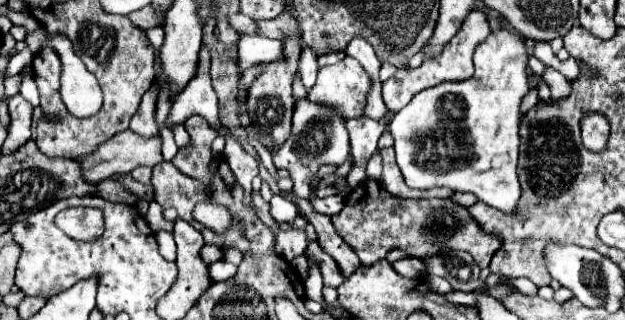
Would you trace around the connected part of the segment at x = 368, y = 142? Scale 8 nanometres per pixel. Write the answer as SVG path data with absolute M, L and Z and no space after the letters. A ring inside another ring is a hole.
M388 116L384 120L372 120L372 118L346 120L346 130L350 134L350 146L352 146L352 156L354 156L354 164L346 182L352 188L356 188L360 182L366 180L366 162L376 150L378 138L384 134L388 122L390 122Z

